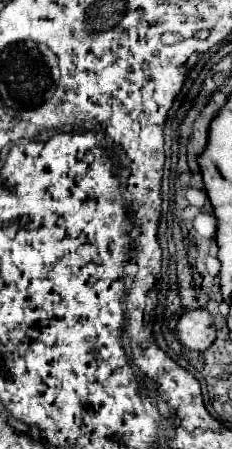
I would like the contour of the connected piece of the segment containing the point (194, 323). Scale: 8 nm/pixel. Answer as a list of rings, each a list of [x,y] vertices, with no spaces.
[[[207,310],[185,312],[177,320],[175,336],[189,350],[207,350],[211,346],[211,342],[215,340],[213,316]]]

